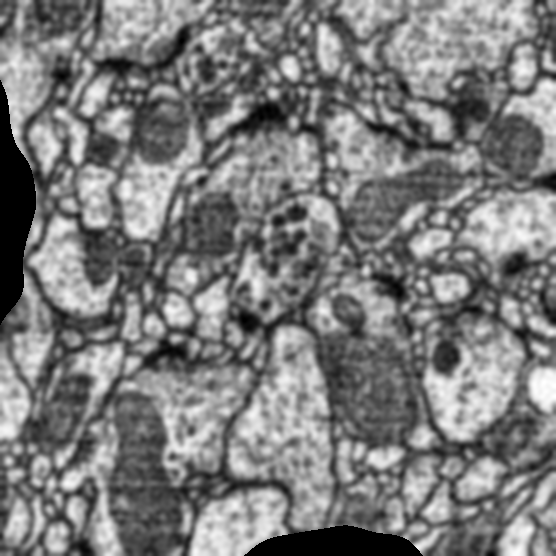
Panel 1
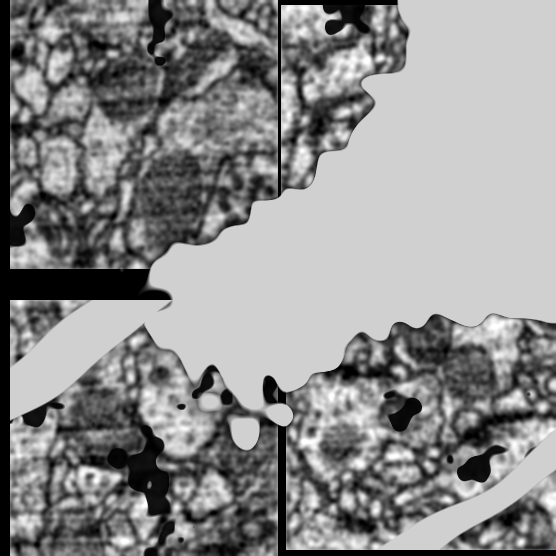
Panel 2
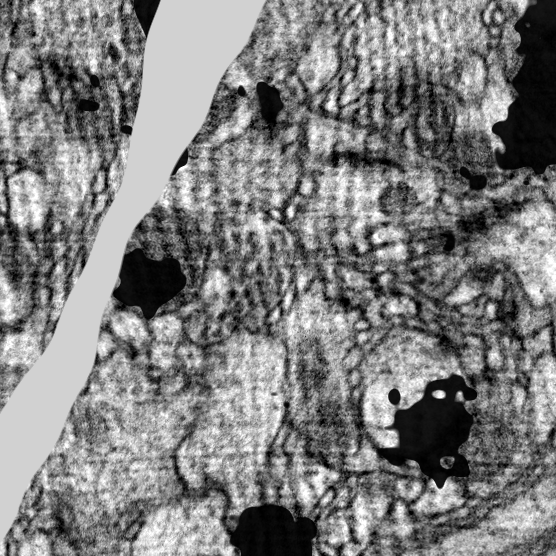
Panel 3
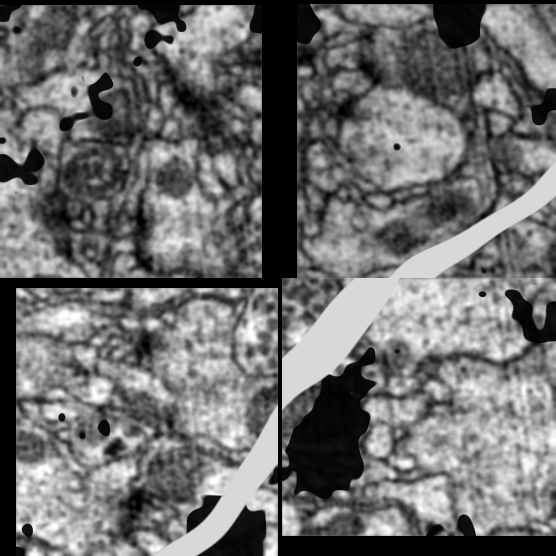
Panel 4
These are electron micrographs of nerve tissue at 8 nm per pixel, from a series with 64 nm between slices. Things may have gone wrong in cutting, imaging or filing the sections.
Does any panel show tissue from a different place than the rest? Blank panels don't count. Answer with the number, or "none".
none

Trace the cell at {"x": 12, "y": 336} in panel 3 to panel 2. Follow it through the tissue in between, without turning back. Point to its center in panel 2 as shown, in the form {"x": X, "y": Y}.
{"x": 341, "y": 73}

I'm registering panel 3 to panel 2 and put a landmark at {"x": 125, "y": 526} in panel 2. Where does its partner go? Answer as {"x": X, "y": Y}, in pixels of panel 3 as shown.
{"x": 341, "y": 524}

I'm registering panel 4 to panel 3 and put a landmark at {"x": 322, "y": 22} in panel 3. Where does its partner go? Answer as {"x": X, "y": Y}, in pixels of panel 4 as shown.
{"x": 32, "y": 326}

